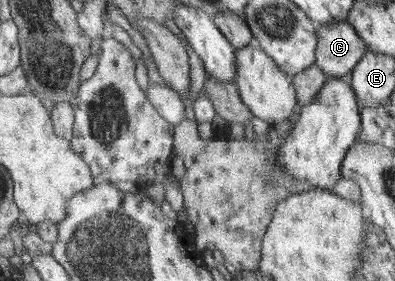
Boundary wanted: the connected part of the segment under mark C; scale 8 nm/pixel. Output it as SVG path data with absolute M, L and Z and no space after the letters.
M347 20L316 24L319 40L317 64L330 77L351 82L352 72L365 56L367 44Z

